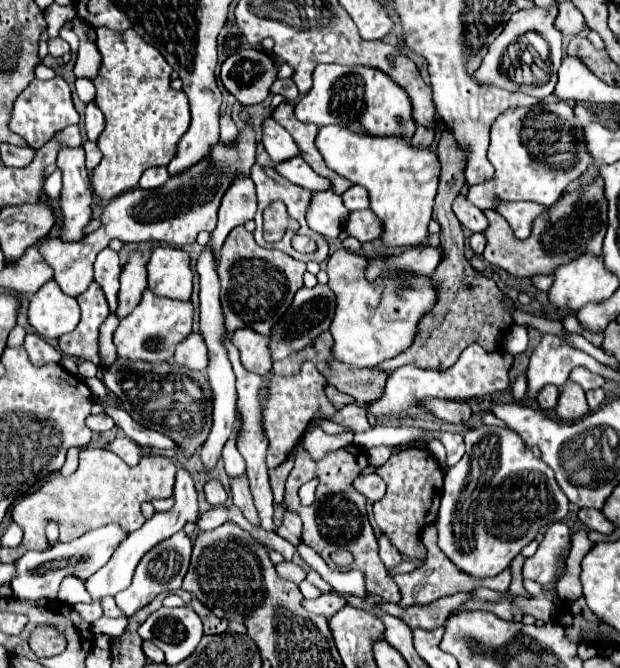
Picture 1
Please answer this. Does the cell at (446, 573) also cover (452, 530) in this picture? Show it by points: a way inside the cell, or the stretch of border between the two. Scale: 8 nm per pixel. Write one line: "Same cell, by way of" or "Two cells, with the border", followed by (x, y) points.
Two cells, with the border (435, 525), (438, 529), (437, 543), (440, 550), (446, 554), (447, 559), (460, 572), (473, 576), (475, 579), (496, 577), (502, 572)

